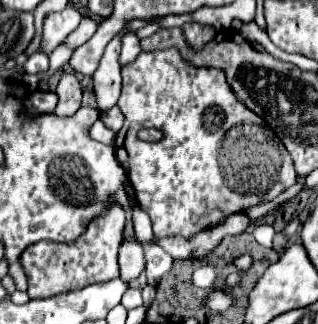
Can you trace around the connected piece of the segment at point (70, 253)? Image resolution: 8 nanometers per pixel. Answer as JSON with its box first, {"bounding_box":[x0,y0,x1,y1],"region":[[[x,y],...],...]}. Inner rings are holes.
{"bounding_box":[20,204,124,300],"region":[[[112,204],[102,216],[90,222],[90,228],[74,244],[50,244],[42,240],[26,248],[20,256],[20,264],[28,278],[28,296],[32,300],[50,298],[66,290],[118,278],[118,244],[123,238],[124,227],[124,209]]]}

